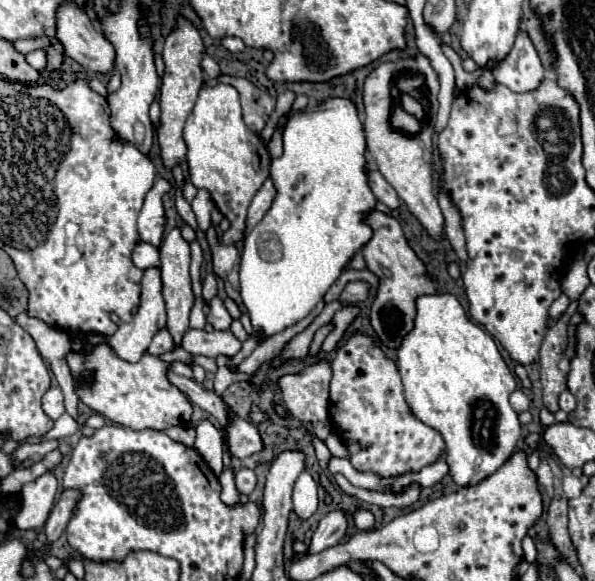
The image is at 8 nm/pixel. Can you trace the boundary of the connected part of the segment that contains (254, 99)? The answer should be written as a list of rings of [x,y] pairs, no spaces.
[[[221,74],[217,78],[204,81],[202,87],[215,86],[220,82],[227,82],[239,90],[241,106],[243,106],[243,120],[255,134],[259,134],[265,128],[271,112],[275,110],[275,98],[271,94],[259,90],[247,78],[237,78],[237,76],[229,76],[229,74]]]

